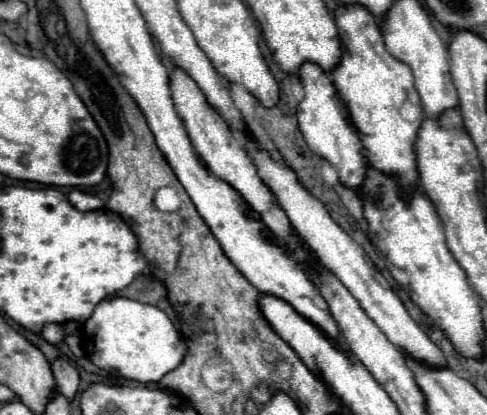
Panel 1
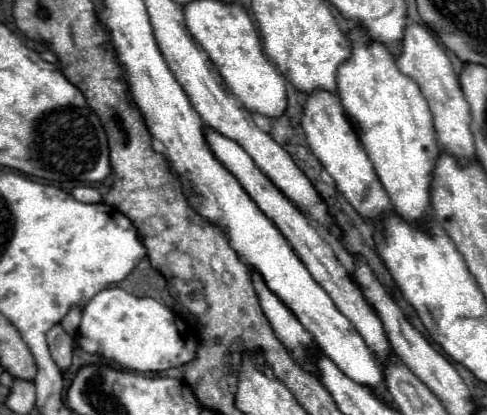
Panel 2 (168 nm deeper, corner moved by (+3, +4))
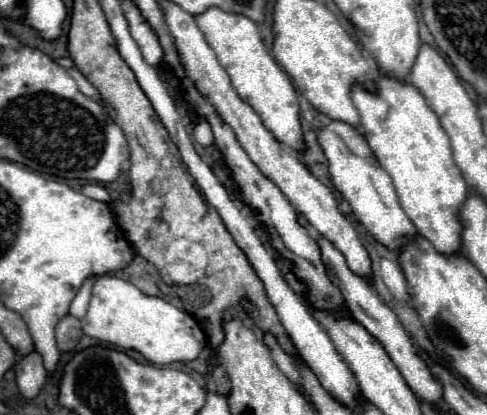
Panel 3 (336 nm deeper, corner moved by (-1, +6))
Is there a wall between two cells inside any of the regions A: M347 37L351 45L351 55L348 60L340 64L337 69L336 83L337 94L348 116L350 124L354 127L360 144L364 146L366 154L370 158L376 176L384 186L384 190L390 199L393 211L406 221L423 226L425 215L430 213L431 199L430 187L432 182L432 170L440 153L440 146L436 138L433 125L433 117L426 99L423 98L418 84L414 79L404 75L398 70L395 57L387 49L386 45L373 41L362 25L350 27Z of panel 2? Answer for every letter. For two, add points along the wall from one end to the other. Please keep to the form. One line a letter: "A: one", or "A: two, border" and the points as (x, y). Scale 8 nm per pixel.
A: one

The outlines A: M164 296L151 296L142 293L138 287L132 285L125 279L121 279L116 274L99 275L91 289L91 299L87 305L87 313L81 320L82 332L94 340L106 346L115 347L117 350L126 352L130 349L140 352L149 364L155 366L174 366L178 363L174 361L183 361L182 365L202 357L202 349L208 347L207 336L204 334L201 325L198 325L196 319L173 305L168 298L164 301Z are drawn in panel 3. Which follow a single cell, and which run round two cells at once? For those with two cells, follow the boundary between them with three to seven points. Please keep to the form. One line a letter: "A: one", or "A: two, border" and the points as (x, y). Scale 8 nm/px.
A: one

